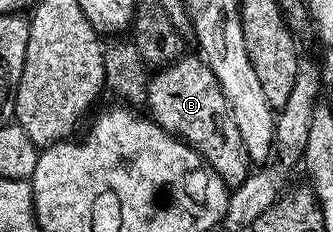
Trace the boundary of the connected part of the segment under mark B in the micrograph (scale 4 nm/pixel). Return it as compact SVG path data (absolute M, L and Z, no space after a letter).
M195 53L184 54L176 63L156 70L147 80L146 110L157 126L188 143L223 179L228 188L240 187L253 170L253 161L241 141L241 132L221 93L213 69Z

